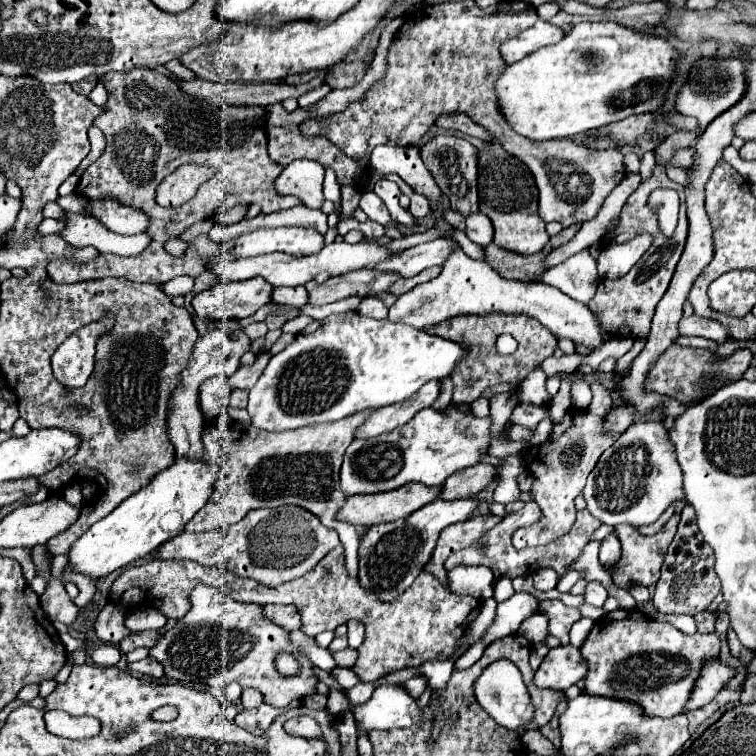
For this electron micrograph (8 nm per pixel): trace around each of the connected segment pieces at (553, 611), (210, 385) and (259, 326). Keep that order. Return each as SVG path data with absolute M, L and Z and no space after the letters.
M543 600L539 604L539 612L549 620L549 634L557 636L561 640L561 646L567 646L571 624L581 618L579 610L565 606L561 600Z
M225 376L209 378L199 388L199 406L205 422L211 422L225 414L225 406L229 404L229 384Z
M255 322L255 324L245 326L243 332L245 332L251 340L257 340L257 338L263 338L263 336L267 334L267 326L265 326L265 322Z

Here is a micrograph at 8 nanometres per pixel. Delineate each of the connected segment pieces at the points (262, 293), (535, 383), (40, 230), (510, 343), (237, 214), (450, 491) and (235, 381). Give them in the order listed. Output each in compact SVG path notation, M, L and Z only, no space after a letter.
M255 276L251 280L239 280L239 282L229 282L229 284L215 284L209 290L199 292L193 298L193 310L199 318L203 320L229 320L229 318L247 318L253 316L263 304L271 302L273 286L269 286L267 280L261 276Z
M541 368L533 370L533 374L529 374L529 376L521 382L521 386L517 388L519 402L551 406L553 398L549 396L549 392L547 392L547 388L545 388L545 380L547 380L547 376L541 372Z
M65 216L59 218L59 220L55 220L55 218L43 218L43 222L37 226L37 234L39 236L49 236L49 234L61 236L63 230L65 230L65 226L67 226L67 218Z
M501 334L495 342L495 350L501 354L501 356L511 356L515 350L517 350L517 340L511 336L511 334Z
M233 206L233 208L221 210L217 216L213 216L213 219L221 224L235 224L235 222L241 222L245 218L245 212L247 212L245 206Z
M475 464L473 468L465 468L465 470L449 476L449 480L445 480L445 484L443 484L439 498L455 500L455 498L477 496L495 478L497 478L497 466Z
M263 352L255 358L255 362L251 366L239 366L239 370L235 372L235 376L229 380L231 382L231 388L245 388L245 390L251 390L253 384L257 382L257 378L261 376L261 372L265 370L267 362L271 360L271 354L269 352Z

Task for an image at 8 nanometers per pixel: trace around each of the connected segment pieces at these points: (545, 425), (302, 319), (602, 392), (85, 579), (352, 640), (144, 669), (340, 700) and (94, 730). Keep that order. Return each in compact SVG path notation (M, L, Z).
M550 418L543 419L539 424L539 429L534 432L534 436L531 439L533 446L539 446L549 438L552 431L552 422Z
M299 314L299 316L295 316L295 318L291 318L291 320L287 320L285 324L283 324L283 332L291 332L291 334L297 334L297 332L301 332L305 326L309 326L313 322L313 318L309 318L309 316L303 316L303 314Z
M598 379L590 385L590 389L593 398L588 407L588 412L593 415L605 417L613 406L610 391Z
M67 564L67 566L63 568L63 576L65 576L69 582L75 582L77 588L79 588L79 598L75 598L73 602L75 602L77 606L85 606L85 604L93 598L93 594L95 594L95 584L97 584L97 580L95 580L95 578L89 578L89 576L85 576L85 574L81 574L81 572L73 572L73 570L71 570L71 564Z
M349 620L347 626L349 626L349 632L347 632L349 648L359 648L359 644L363 644L365 640L365 624L359 620Z
M145 658L145 660L133 662L133 664L129 664L129 670L137 672L137 674L153 676L153 678L165 678L165 672L163 672L161 664L157 660L153 660L153 658Z
M330 689L326 707L334 715L336 711L349 709L349 700L344 692Z
M47 710L44 720L51 734L65 736L65 738L91 738L91 736L97 736L101 730L101 724L97 718L91 718L91 716L75 718L61 710Z

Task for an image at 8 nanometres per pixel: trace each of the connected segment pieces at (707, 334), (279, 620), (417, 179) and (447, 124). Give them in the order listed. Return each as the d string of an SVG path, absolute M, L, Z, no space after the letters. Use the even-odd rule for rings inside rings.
M701 316L681 318L679 332L681 332L681 336L711 338L711 340L715 340L719 344L729 340L729 328L725 324L721 324L719 320L709 320L709 318L701 318Z
M265 604L261 606L265 618L271 622L283 626L285 630L297 630L301 626L301 618L295 606L285 606L285 604Z
M375 146L369 156L369 166L381 174L399 174L417 194L435 202L441 196L439 186L425 168L419 148L395 148L395 146Z
M449 114L449 116L443 116L443 118L439 118L437 120L437 126L439 128L445 128L445 130L459 130L459 132L463 132L463 134L467 134L467 136L475 136L475 138L479 138L479 140L483 140L483 142L489 142L489 140L493 140L493 136L483 128L483 126L479 126L477 122L473 122L469 116L465 116L465 114Z

